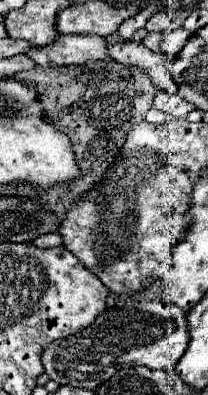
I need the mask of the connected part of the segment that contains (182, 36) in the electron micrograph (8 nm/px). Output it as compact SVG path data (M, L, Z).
M178 27L178 29L174 29L174 31L168 31L168 33L164 35L162 43L160 43L162 55L166 55L166 57L170 57L170 59L176 57L176 55L182 51L184 43L186 43L190 37L192 37L192 31L184 29L184 27Z

